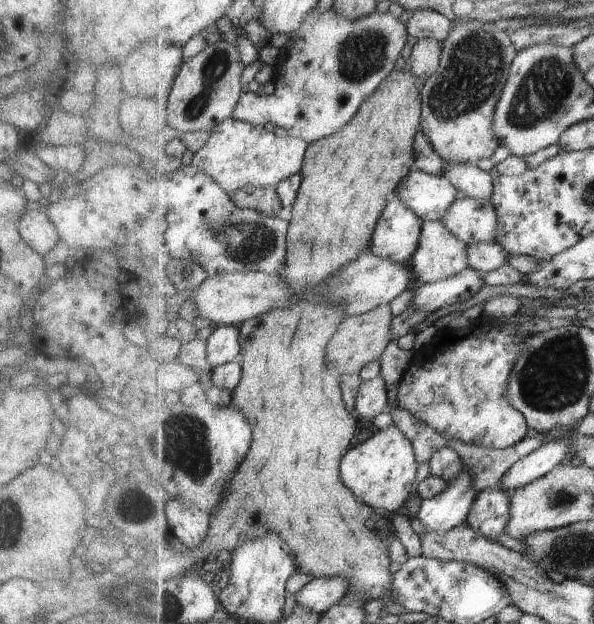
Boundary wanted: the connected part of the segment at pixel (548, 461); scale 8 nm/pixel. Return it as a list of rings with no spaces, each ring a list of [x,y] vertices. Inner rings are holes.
[[[570,439],[549,442],[520,459],[503,476],[500,483],[505,491],[512,495],[515,490],[553,471],[565,457],[569,456]]]

